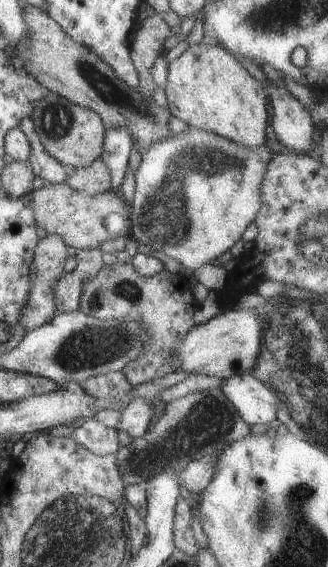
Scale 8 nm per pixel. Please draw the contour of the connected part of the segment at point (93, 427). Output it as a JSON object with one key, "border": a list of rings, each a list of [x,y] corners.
{"border":[[[94,418],[84,421],[81,426],[73,429],[69,437],[79,446],[100,457],[114,455],[120,447],[117,430],[103,425]]]}

